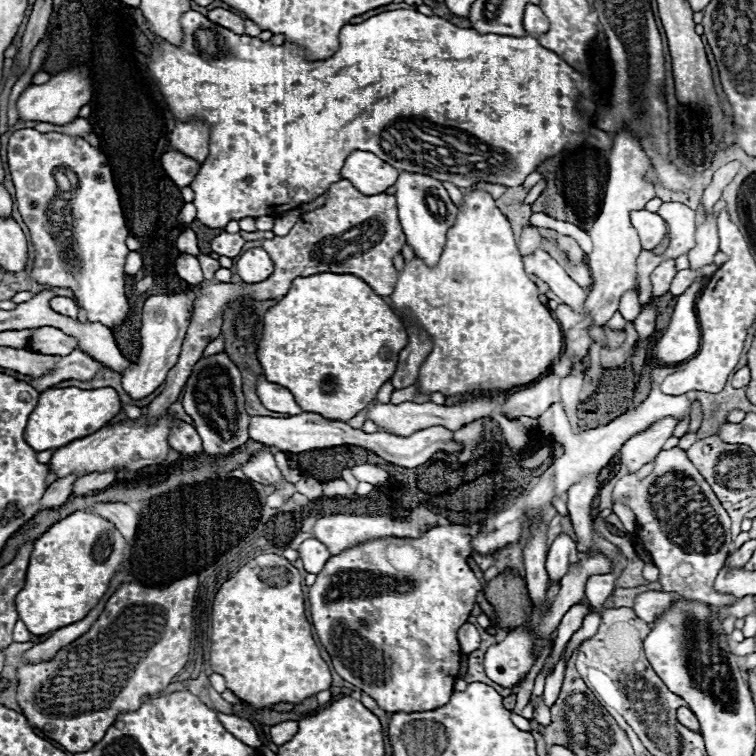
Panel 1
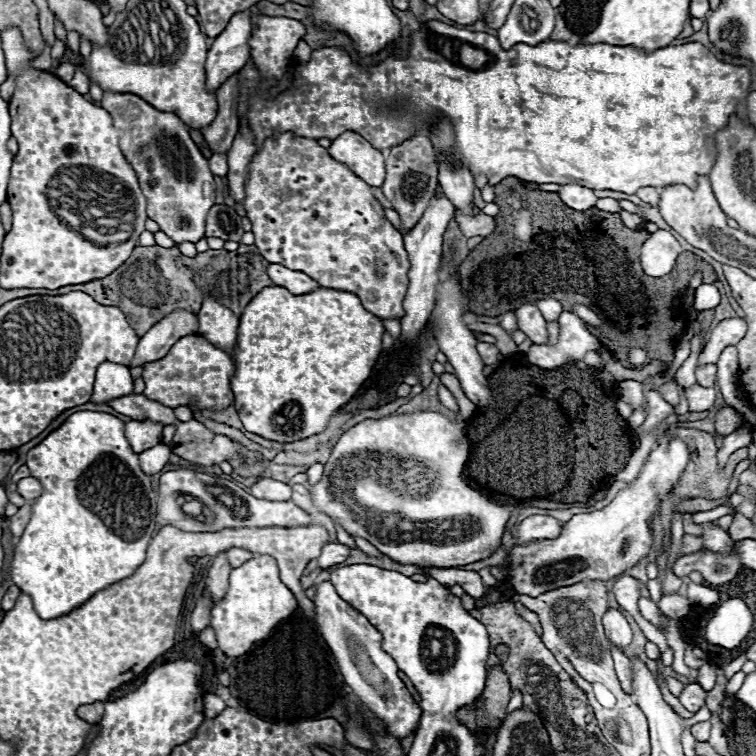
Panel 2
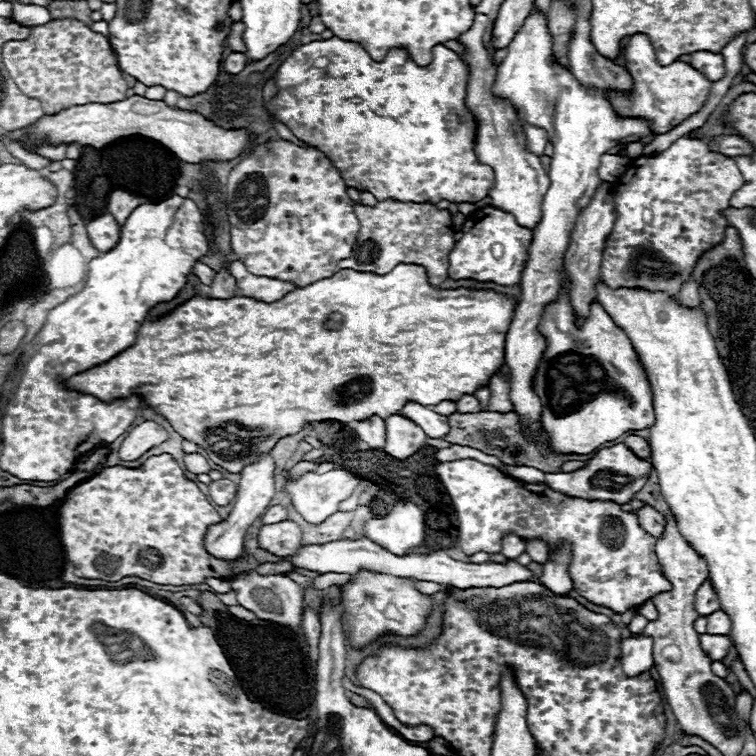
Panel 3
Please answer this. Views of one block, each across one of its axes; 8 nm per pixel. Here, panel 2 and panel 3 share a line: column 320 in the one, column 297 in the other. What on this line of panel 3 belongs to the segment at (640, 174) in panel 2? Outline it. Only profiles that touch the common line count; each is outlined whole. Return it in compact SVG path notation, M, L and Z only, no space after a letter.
M332 36L330 40L314 40L314 42L308 42L300 48L296 48L282 64L280 68L276 70L276 76L274 76L274 82L276 82L276 88L278 88L278 94L266 104L266 110L272 118L276 118L278 122L286 124L292 134L312 146L316 146L318 150L322 150L330 162L340 170L346 186L352 186L352 188L366 188L370 190L376 200L388 200L388 198L394 198L394 200L400 200L400 202L426 202L426 200L432 200L432 202L440 202L440 200L450 200L450 202L478 202L482 198L488 196L490 188L494 186L494 170L490 166L482 166L474 154L474 138L476 138L476 122L474 122L474 116L468 112L464 100L466 100L466 82L468 82L468 68L466 64L452 52L448 50L446 46L438 44L434 46L432 50L434 58L432 58L432 64L428 66L418 66L406 48L398 46L398 48L392 48L386 58L382 62L374 62L368 52L358 46L356 42L348 42L348 40L342 40L342 38L336 38Z

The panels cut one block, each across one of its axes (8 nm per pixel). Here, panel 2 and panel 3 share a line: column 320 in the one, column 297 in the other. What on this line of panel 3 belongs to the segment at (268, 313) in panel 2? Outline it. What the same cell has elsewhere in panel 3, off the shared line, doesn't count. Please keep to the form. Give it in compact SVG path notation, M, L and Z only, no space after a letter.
M398 264L392 272L388 272L388 274L384 274L384 276L374 274L374 272L340 270L340 272L336 272L336 274L334 274L334 276L330 276L330 278L324 278L324 280L318 280L318 282L308 284L308 286L304 286L304 288L296 288L296 290L288 292L288 294L286 294L284 298L280 298L278 302L262 302L262 300L248 298L248 296L234 296L234 298L228 298L228 300L194 296L192 300L188 300L188 302L180 304L180 306L178 306L174 312L170 312L168 316L164 316L164 318L160 318L160 320L156 320L156 322L144 322L144 324L140 326L140 330L138 330L138 340L136 340L136 344L134 344L132 348L128 348L128 350L120 352L116 358L112 358L110 362L106 362L106 364L102 364L102 366L96 366L96 368L92 368L92 370L88 370L88 372L76 374L74 378L70 378L70 380L68 380L68 386L70 386L70 388L74 388L74 390L82 390L82 392L86 392L86 394L94 394L96 398L102 398L104 402L110 402L110 400L114 400L114 398L126 398L126 394L142 394L144 402L146 402L146 404L148 404L148 406L150 406L156 414L162 414L162 416L164 416L164 418L172 424L172 428L174 428L180 436L184 436L184 438L188 438L188 440L194 440L198 446L202 446L202 448L208 452L208 458L210 458L210 460L214 460L216 464L220 464L220 466L222 466L222 468L226 468L228 472L239 474L242 472L244 466L254 463L260 456L256 456L256 459L238 458L238 460L236 458L222 458L220 454L214 454L214 450L210 450L210 444L206 442L206 432L208 432L208 430L216 430L218 426L226 426L226 422L236 422L241 428L244 428L247 431L259 430L261 434L264 435L264 438L270 438L270 442L276 442L278 438L296 434L296 432L298 432L298 430L300 430L306 422L338 420L338 422L348 424L348 422L354 422L354 420L356 420L356 422L366 420L366 418L370 418L370 416L374 416L374 414L378 414L382 420L386 420L390 414L400 412L400 410L404 408L404 404L406 404L406 402L418 402L418 404L422 404L422 406L432 406L432 404L438 404L438 402L442 402L442 400L454 400L454 402L456 402L456 400L458 400L458 398L462 398L464 394L474 394L478 388L488 386L488 384L490 384L490 378L492 378L496 372L500 372L500 368L502 368L502 364L504 364L504 344L506 344L506 334L508 334L508 328L510 328L510 322L512 322L512 316L514 316L516 306L518 306L518 298L514 298L514 296L506 296L506 294L502 294L502 292L494 292L494 290L472 290L472 288L440 290L440 288L436 288L436 286L432 286L432 284L428 282L426 270L424 270L422 266L418 266L418 264Z

